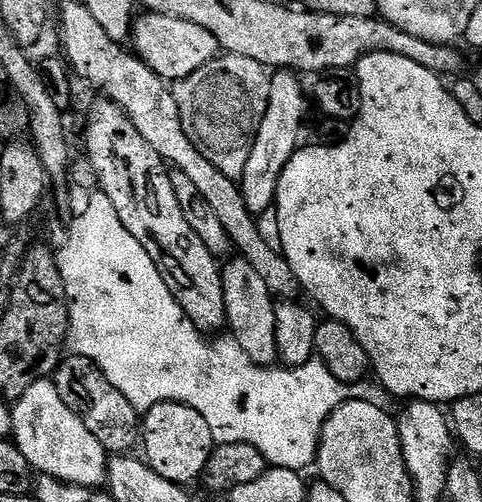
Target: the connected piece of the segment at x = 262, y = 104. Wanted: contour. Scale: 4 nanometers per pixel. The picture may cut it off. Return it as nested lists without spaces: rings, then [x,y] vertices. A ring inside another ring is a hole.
[[[221,54],[207,66],[195,70],[186,80],[176,81],[172,85],[173,97],[179,106],[179,118],[183,122],[183,130],[187,130],[187,138],[227,178],[240,181],[243,170],[247,170],[247,158],[251,158],[251,148],[257,137],[259,126],[263,122],[263,114],[267,114],[269,105],[270,69],[263,67],[252,58],[243,58],[239,54]]]

